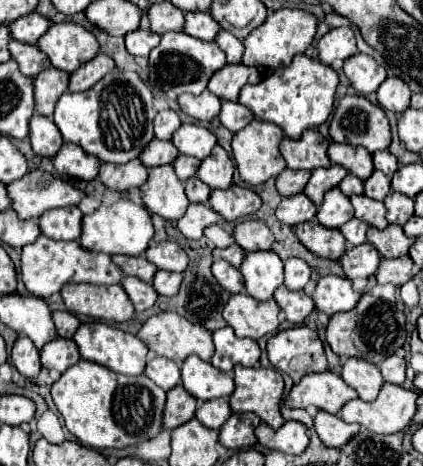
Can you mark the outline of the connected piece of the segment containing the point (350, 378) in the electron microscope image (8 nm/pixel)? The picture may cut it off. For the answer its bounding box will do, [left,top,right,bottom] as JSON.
[341,357,383,401]

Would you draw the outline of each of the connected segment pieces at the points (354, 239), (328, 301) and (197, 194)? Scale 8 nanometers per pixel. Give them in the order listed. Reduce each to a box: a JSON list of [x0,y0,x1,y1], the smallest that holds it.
[[341,219,367,247],[313,275,361,315],[185,177,211,203]]

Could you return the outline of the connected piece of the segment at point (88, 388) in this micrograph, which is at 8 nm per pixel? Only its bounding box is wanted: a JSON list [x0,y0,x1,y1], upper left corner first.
[51,359,167,449]

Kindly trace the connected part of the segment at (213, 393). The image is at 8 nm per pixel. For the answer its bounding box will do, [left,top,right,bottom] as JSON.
[181,355,235,401]

